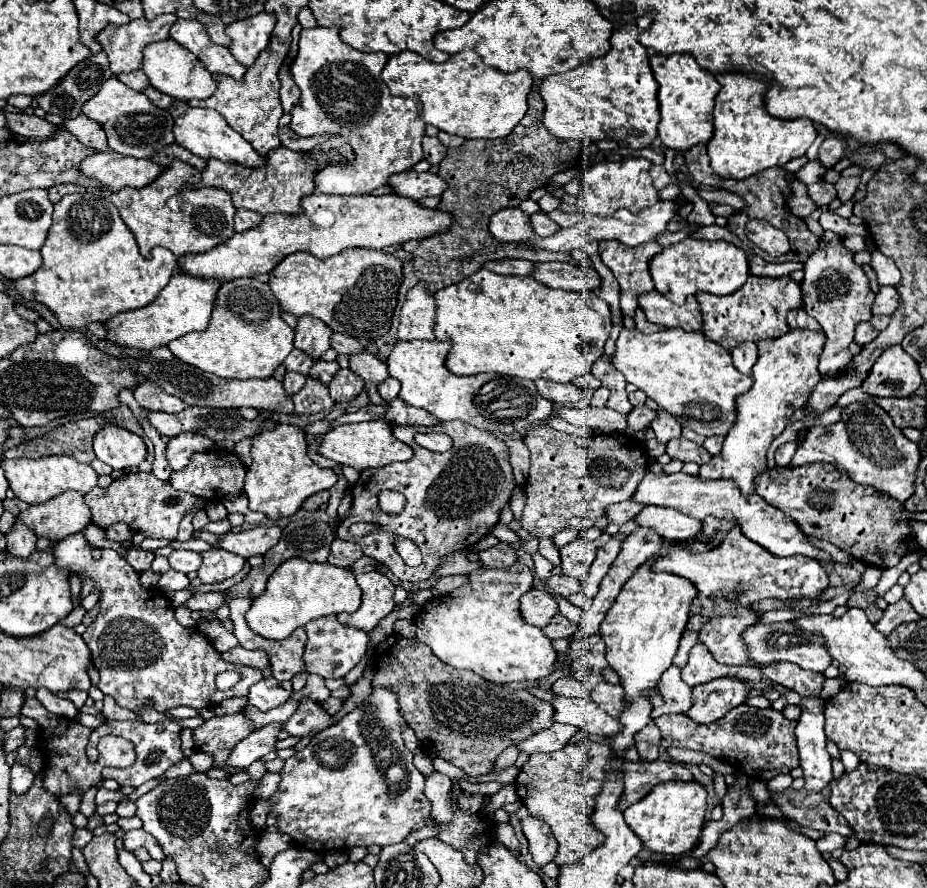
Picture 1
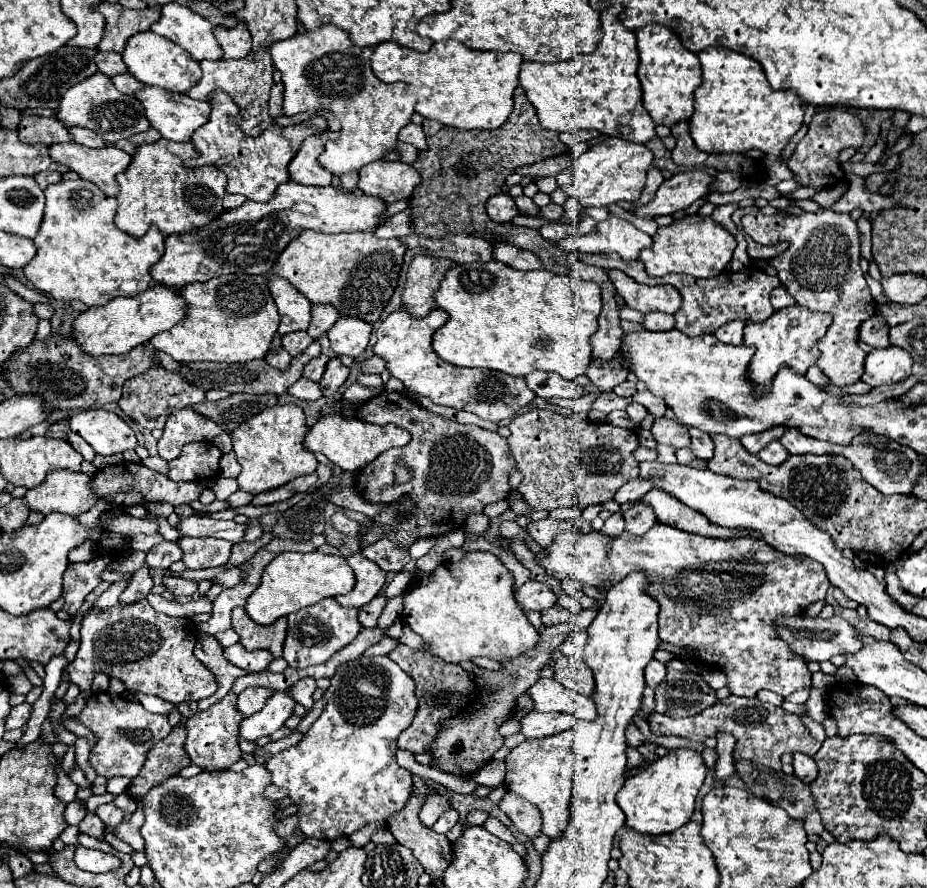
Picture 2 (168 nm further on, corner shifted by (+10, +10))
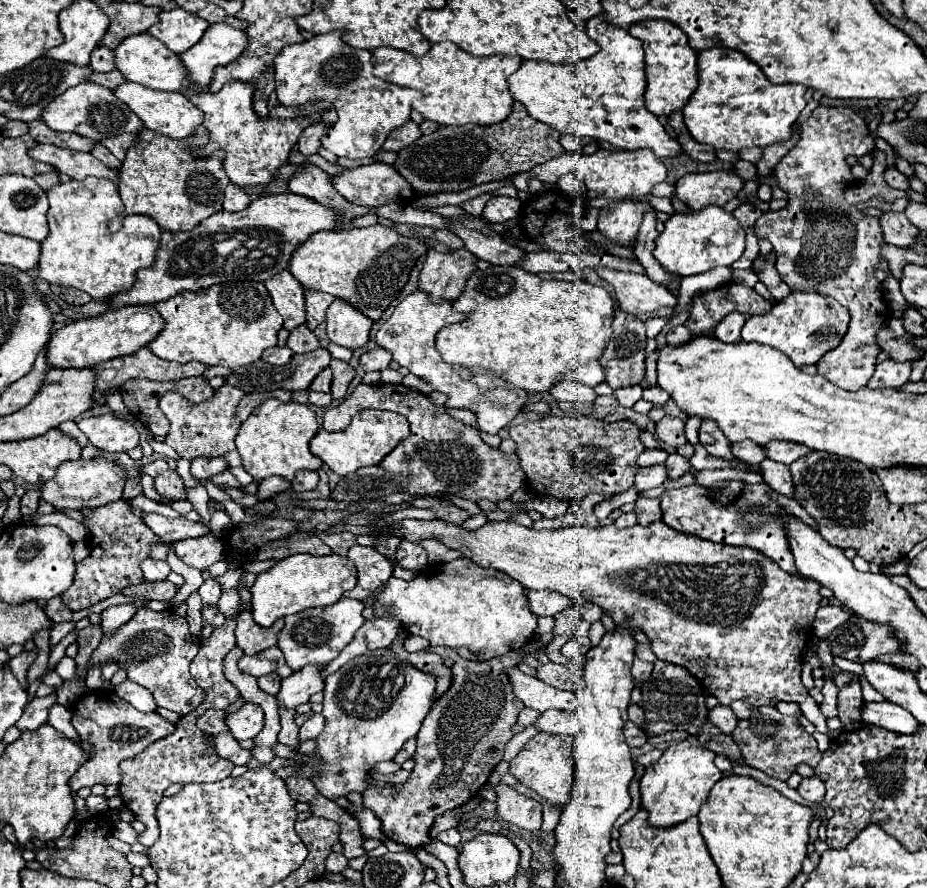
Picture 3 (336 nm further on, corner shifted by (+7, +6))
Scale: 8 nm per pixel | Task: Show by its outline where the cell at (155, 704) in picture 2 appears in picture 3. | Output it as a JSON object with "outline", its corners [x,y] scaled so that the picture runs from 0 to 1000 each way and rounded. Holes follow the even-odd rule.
{"outline":[[[135,765],[131,771],[126,771],[126,774],[124,774],[124,780],[126,780],[131,787],[143,792],[146,798],[150,798],[150,801],[163,803],[163,801],[169,798],[165,783],[163,783],[156,774],[143,769],[141,765]]]}

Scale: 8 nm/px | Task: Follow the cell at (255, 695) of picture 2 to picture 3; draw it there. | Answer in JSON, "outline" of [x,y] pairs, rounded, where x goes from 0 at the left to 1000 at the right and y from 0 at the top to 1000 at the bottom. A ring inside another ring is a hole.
{"outline":[[[266,792],[260,801],[251,803],[245,810],[245,819],[249,821],[251,830],[256,834],[264,832],[275,832],[275,828],[284,821],[284,803],[282,796],[275,792]]]}

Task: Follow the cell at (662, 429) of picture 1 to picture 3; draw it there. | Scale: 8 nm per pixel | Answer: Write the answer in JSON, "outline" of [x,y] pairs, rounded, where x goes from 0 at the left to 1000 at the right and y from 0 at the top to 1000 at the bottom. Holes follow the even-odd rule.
{"outline":[[[707,434],[707,436],[698,436],[694,440],[694,449],[696,452],[702,452],[704,456],[715,456],[722,449],[722,443],[717,443],[711,434]]]}

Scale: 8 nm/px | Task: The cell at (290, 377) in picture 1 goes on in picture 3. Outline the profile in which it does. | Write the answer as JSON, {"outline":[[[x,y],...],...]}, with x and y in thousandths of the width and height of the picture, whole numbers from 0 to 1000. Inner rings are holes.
{"outline":[[[299,389],[286,393],[286,398],[282,400],[282,404],[292,411],[307,411],[312,409],[314,402],[316,402],[316,395],[312,391],[299,391]]]}

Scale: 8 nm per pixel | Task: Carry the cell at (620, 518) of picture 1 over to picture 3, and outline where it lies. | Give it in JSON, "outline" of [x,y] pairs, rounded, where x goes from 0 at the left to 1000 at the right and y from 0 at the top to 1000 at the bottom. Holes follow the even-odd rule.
{"outline":[[[717,521],[702,524],[702,526],[696,526],[696,528],[687,530],[687,535],[685,535],[685,548],[689,551],[689,555],[694,555],[694,553],[711,548],[717,539],[720,539]]]}

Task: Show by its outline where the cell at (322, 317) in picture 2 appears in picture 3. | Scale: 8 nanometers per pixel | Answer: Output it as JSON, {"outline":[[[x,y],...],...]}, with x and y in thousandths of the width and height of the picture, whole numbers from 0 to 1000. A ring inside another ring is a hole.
{"outline":[[[329,325],[329,350],[331,350],[331,368],[338,373],[344,364],[351,361],[351,350],[359,341],[359,332],[351,332],[346,328]]]}

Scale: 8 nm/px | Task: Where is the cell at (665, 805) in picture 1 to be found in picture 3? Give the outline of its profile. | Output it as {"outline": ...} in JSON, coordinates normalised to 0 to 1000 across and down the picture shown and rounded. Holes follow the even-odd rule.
{"outline":[[[732,834],[722,839],[707,861],[696,864],[689,880],[691,907],[700,913],[700,927],[709,931],[730,929],[754,916],[756,907],[763,902],[767,886],[780,875],[780,870],[769,859],[771,848],[761,841]]]}

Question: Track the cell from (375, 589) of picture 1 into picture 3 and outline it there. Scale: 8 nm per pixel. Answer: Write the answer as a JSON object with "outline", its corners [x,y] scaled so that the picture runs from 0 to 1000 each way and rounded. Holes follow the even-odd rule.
{"outline":[[[381,614],[376,618],[376,630],[385,639],[385,659],[372,668],[379,675],[392,677],[402,670],[409,661],[417,657],[424,645],[424,639],[415,625],[411,625],[405,616],[389,616]]]}

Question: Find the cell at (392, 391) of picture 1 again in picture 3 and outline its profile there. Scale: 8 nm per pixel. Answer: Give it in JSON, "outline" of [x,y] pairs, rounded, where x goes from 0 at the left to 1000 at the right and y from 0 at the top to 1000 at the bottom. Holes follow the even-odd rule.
{"outline":[[[405,391],[400,395],[394,395],[387,407],[389,407],[392,418],[413,418],[413,416],[417,416],[417,411],[422,407],[422,398],[417,393]]]}

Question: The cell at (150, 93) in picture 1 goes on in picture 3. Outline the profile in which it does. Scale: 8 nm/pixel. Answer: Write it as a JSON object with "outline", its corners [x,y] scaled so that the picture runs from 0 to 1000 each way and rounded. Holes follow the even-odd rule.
{"outline":[[[122,78],[122,80],[118,80],[118,82],[98,82],[96,84],[96,91],[100,91],[100,93],[105,93],[105,96],[111,96],[111,98],[115,98],[115,100],[124,100],[124,98],[128,98],[131,93],[135,93],[135,87],[131,87],[131,82],[126,82],[126,78]]]}

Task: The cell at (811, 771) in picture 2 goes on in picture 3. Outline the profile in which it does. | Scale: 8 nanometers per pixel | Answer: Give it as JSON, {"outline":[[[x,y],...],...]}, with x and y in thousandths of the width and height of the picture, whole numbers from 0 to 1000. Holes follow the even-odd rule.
{"outline":[[[873,875],[873,877],[866,877],[860,893],[873,904],[873,907],[879,907],[879,904],[888,904],[888,898],[890,898],[890,882],[883,877],[883,875]]]}

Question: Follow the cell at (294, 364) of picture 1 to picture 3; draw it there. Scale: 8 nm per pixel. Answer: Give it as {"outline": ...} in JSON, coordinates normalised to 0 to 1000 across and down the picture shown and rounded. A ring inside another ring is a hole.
{"outline":[[[325,366],[314,373],[314,377],[310,382],[310,391],[316,398],[331,398],[331,395],[340,395],[344,391],[344,384],[338,377],[338,373],[333,373],[331,366]]]}

